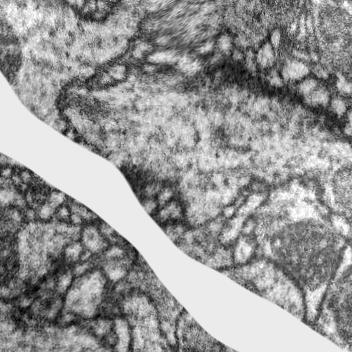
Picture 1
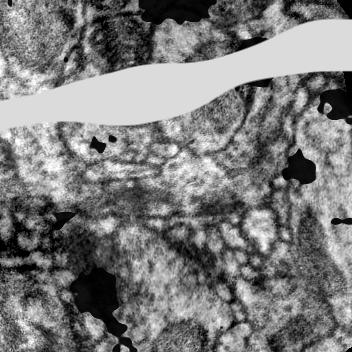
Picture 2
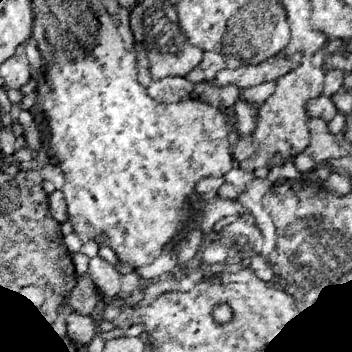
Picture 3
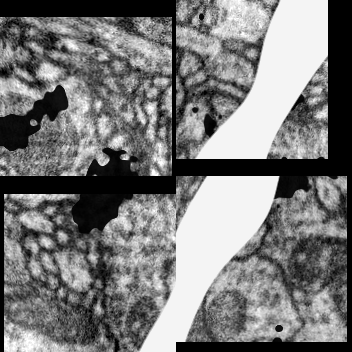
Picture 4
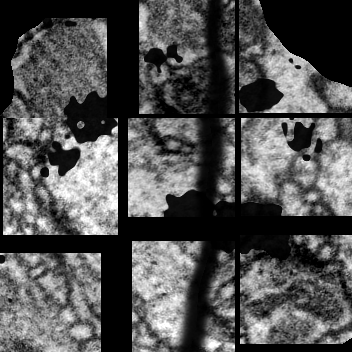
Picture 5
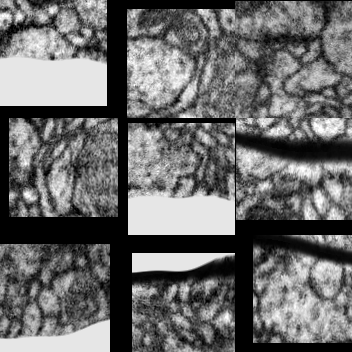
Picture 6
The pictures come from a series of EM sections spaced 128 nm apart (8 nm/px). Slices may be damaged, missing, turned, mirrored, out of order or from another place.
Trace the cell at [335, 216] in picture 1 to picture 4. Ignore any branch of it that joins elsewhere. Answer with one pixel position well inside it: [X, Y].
[328, 195]

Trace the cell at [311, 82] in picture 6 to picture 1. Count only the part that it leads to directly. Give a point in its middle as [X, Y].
[86, 295]

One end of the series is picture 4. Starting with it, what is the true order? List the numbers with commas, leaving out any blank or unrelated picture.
4, 2, 1, 5, 3, 6

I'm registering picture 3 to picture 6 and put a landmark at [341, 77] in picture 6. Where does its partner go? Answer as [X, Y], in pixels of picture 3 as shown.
[320, 117]

